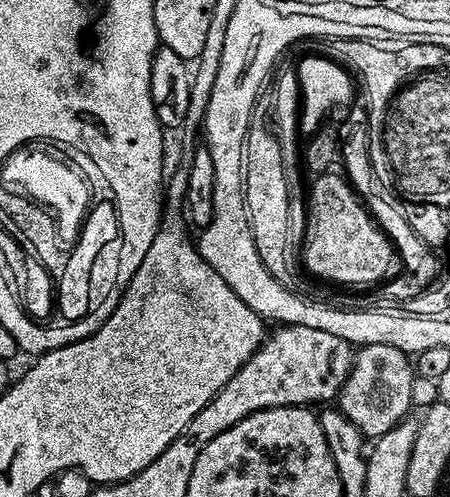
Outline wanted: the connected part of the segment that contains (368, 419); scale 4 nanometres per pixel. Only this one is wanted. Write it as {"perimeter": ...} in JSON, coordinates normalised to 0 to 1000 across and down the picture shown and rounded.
{"perimeter":[[[809,692],[789,708],[780,748],[753,787],[751,827],[762,829],[809,879],[831,881],[856,873],[856,865],[882,857],[882,849],[911,831],[904,827],[916,827],[913,795],[922,759],[922,736],[907,710],[882,704],[882,696]]]}

